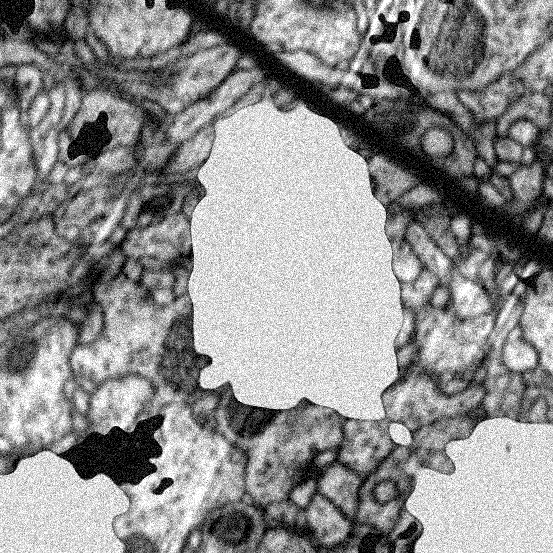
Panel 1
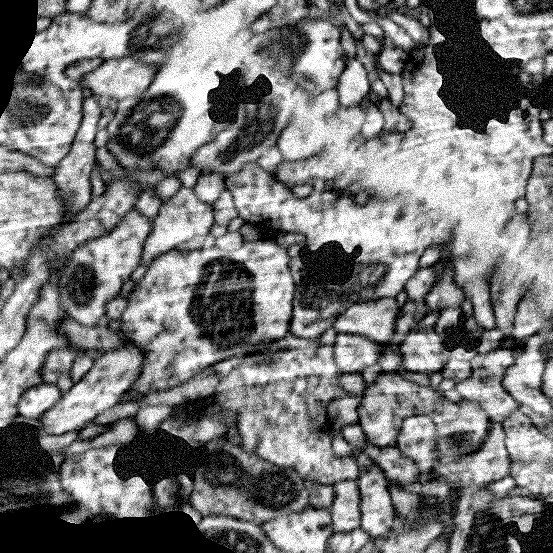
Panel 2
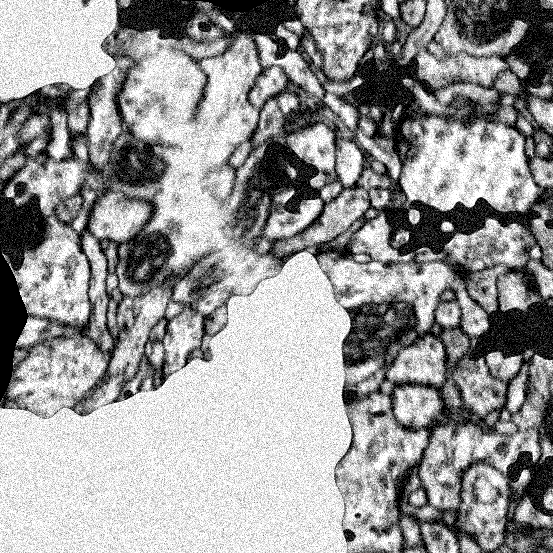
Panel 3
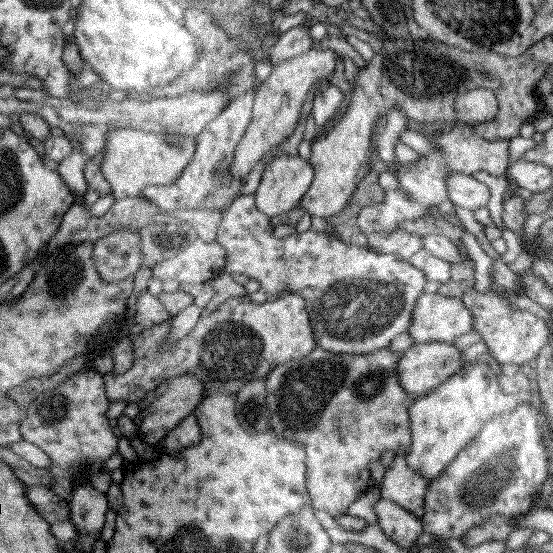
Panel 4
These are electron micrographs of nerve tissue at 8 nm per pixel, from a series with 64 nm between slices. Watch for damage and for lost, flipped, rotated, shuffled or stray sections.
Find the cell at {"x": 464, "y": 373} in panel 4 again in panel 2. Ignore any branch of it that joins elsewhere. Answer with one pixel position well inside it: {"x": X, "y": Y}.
{"x": 462, "y": 425}

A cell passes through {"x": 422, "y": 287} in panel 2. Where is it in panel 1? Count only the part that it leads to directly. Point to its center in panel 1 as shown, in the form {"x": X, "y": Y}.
{"x": 404, "y": 265}

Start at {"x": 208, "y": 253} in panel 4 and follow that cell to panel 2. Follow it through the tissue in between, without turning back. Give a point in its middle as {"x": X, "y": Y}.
{"x": 185, "y": 217}

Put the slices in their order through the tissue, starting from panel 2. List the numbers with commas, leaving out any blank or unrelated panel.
2, 3, 1, 4

